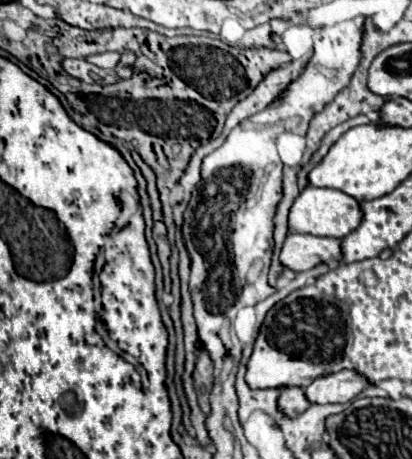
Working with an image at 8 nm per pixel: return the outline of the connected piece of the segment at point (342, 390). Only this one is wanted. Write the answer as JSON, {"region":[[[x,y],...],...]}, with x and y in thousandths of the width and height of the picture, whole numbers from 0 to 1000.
{"region":[[[835,804],[825,813],[757,830],[738,847],[738,861],[752,878],[777,878],[777,882],[786,882],[786,878],[850,878],[888,839],[893,839],[893,830],[883,830],[883,821]]]}

